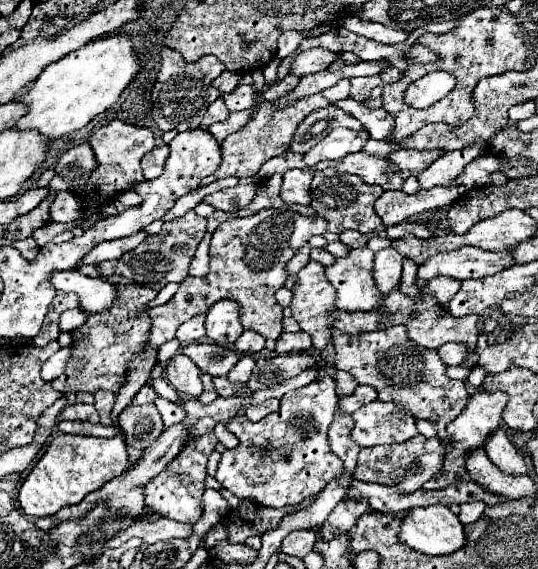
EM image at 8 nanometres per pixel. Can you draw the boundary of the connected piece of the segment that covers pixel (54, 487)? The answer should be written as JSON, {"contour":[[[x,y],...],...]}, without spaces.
{"contour":[[[60,435],[56,437],[30,475],[24,479],[18,503],[26,515],[46,517],[54,515],[66,505],[80,503],[90,491],[100,489],[106,481],[122,475],[130,467],[124,437],[100,439],[94,436]]]}

